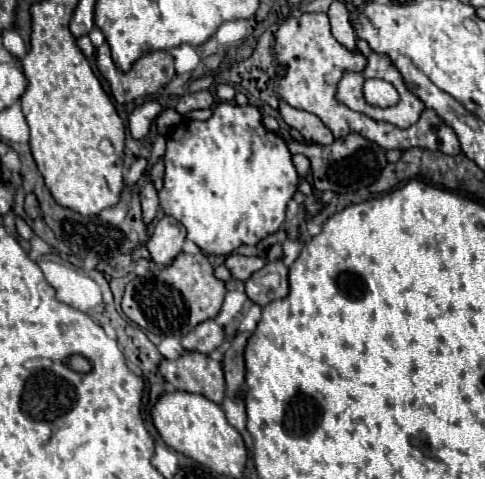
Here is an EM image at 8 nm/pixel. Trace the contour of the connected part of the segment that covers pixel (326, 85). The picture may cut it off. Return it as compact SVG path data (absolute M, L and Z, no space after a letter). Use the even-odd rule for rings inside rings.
M302 14L296 20L294 18L284 20L282 26L274 34L272 56L274 56L276 68L286 64L284 74L274 78L274 90L276 90L278 98L284 100L286 104L290 104L292 108L316 114L324 122L324 126L328 126L332 130L334 138L342 138L342 136L356 132L356 134L366 136L368 140L376 142L384 150L390 150L390 148L408 150L408 148L420 146L420 148L428 148L428 150L440 150L444 154L458 154L460 152L460 142L458 142L454 130L450 126L446 126L436 116L434 110L424 110L416 124L402 130L394 124L376 122L360 112L354 112L334 98L334 88L336 88L338 80L342 78L342 74L348 70L360 72L366 66L366 58L360 52L346 50L332 36L330 22L328 22L326 14Z

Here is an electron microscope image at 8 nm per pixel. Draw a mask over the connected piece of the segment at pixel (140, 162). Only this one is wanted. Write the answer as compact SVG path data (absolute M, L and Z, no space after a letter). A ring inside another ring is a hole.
M137 158L136 161L130 166L127 173L124 175L125 187L133 186L142 176L146 166L147 166L146 159Z

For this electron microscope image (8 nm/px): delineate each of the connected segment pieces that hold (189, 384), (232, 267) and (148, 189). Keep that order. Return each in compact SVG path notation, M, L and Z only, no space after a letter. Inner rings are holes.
M184 352L176 360L164 358L158 364L158 370L164 376L164 380L176 390L202 394L214 400L216 404L220 404L226 394L222 364L208 358L206 354Z
M230 254L226 258L226 268L230 270L230 274L242 282L246 282L250 278L250 274L254 274L256 270L260 270L264 266L262 258L252 258L252 256L240 256L240 254Z
M146 182L142 192L140 192L140 202L142 202L142 218L144 224L150 224L158 212L158 194L152 182Z

